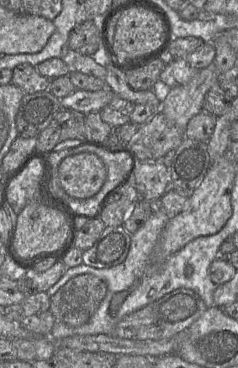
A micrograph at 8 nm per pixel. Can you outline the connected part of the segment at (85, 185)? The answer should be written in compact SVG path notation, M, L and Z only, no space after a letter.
M78 153L64 158L58 169L64 191L73 198L94 196L106 180L102 160L93 153Z

